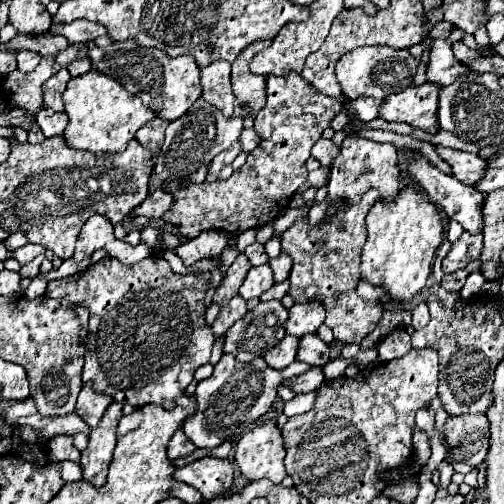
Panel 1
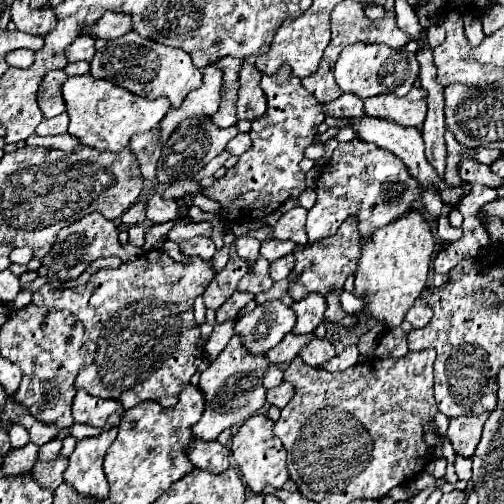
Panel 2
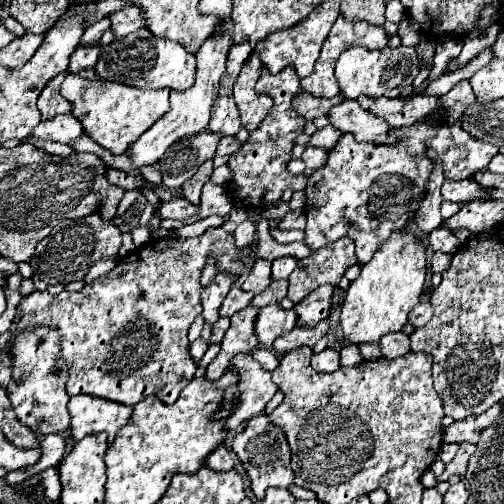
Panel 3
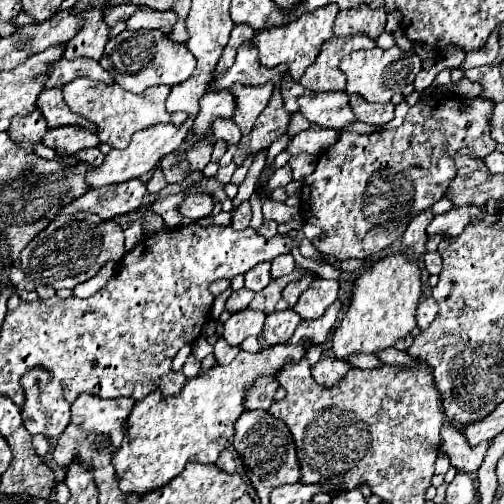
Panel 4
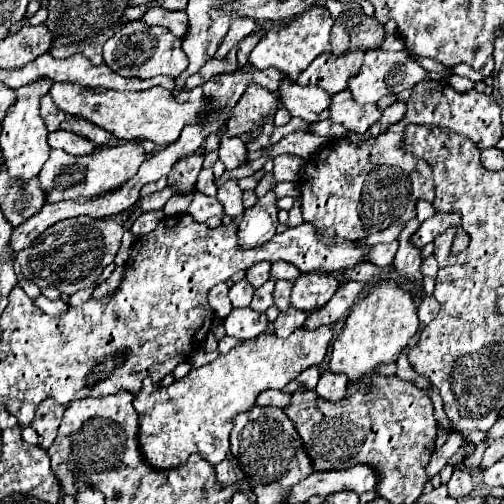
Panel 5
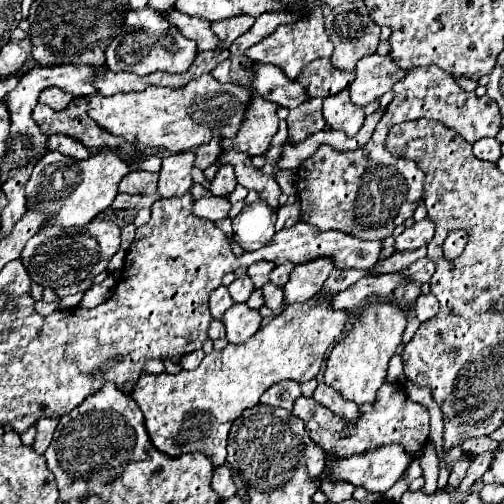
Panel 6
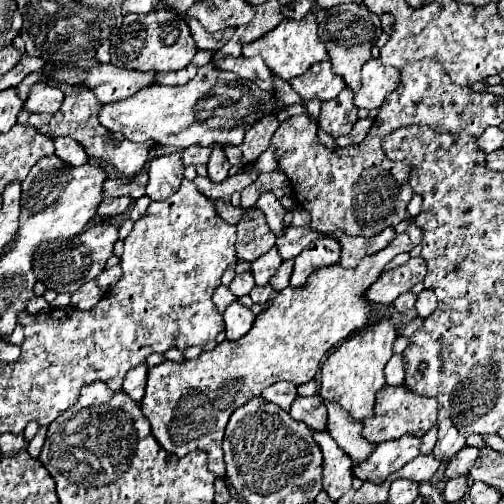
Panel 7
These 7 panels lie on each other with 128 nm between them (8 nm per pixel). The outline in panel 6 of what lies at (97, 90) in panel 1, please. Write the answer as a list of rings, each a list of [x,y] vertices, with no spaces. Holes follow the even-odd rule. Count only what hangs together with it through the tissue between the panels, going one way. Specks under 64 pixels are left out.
[[[210,72],[190,80],[184,88],[150,86],[142,92],[126,92],[114,96],[92,96],[88,114],[104,130],[124,136],[132,134],[136,142],[152,148],[166,148],[168,152],[186,152],[190,148],[208,144],[214,134],[232,140],[244,120],[244,112],[252,100],[252,90],[240,84],[220,84]],[[54,86],[40,92],[40,98],[38,98],[40,104],[48,104],[52,110],[64,110],[70,100],[72,100],[72,94],[64,92],[60,88],[54,88]]]

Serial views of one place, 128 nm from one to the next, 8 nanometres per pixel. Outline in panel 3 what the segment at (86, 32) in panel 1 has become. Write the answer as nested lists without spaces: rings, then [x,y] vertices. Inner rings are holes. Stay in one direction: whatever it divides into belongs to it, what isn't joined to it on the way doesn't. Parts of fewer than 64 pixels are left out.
[[[136,6],[118,10],[118,12],[110,14],[108,18],[110,18],[112,30],[114,30],[114,34],[118,38],[128,36],[130,32],[136,32],[136,30],[140,30],[144,26],[144,10],[142,8],[136,8]]]

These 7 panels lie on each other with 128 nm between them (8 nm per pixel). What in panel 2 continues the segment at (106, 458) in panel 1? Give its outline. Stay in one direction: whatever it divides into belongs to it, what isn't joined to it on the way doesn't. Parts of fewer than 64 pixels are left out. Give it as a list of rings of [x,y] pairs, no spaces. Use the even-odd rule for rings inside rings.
[[[116,428],[104,430],[94,438],[84,438],[76,442],[74,452],[68,458],[68,468],[64,470],[64,484],[72,486],[80,496],[94,498],[98,502],[108,496],[108,480],[102,470],[102,458],[108,446],[116,438]]]

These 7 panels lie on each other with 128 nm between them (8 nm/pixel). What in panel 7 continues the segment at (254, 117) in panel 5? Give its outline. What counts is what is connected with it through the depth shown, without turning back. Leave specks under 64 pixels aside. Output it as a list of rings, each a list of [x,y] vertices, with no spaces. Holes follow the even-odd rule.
[[[264,116],[260,122],[256,122],[244,136],[244,142],[242,142],[242,152],[244,156],[260,156],[268,144],[270,144],[270,138],[272,134],[276,132],[278,128],[278,120],[276,116]]]

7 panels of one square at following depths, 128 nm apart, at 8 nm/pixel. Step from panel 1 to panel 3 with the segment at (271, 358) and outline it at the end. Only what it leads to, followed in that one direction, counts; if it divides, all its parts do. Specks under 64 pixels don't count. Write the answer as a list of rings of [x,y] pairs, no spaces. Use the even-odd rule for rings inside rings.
[[[330,318],[320,320],[320,324],[316,324],[312,328],[296,326],[296,328],[292,328],[292,332],[278,338],[272,344],[272,350],[282,356],[282,354],[286,354],[286,352],[290,352],[294,348],[300,348],[300,346],[310,346],[312,348],[318,340],[322,340],[328,334],[328,330],[330,330]]]

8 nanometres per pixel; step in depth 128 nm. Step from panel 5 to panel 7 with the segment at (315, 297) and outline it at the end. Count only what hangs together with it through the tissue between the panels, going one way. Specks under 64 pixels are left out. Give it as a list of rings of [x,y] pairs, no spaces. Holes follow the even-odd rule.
[[[318,236],[312,244],[308,244],[308,248],[304,248],[304,252],[300,252],[300,256],[296,256],[290,284],[300,286],[314,270],[336,264],[338,260],[340,260],[338,240],[332,236]]]

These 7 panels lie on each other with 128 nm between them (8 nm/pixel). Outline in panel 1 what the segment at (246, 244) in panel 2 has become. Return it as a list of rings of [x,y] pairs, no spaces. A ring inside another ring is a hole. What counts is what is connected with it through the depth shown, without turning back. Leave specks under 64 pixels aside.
[[[260,242],[250,244],[250,246],[244,250],[244,254],[246,254],[246,258],[250,260],[250,264],[252,264],[252,266],[260,266],[260,264],[268,262],[268,256],[266,256],[264,246],[262,246]]]

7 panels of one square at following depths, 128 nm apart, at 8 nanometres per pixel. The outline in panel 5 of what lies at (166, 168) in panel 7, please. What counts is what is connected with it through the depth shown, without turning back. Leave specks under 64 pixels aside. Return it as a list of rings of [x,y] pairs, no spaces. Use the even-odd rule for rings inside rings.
[[[194,152],[192,156],[186,156],[184,160],[176,162],[172,166],[172,172],[168,174],[168,186],[174,186],[176,192],[190,192],[196,184],[202,160],[204,160],[202,152]]]

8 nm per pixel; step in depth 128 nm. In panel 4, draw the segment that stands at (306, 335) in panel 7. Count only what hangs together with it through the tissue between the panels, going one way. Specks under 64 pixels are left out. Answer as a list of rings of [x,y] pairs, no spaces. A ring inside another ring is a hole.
[[[456,206],[446,214],[438,214],[432,218],[432,222],[428,224],[426,232],[428,236],[432,234],[444,234],[444,236],[456,236],[464,230],[464,226],[472,220],[476,220],[480,216],[480,212],[476,208],[470,206]],[[288,342],[262,348],[256,354],[240,352],[230,364],[226,364],[226,366],[216,364],[208,372],[202,372],[202,374],[190,378],[184,384],[184,388],[174,396],[164,398],[156,390],[156,392],[150,392],[144,400],[138,400],[134,404],[130,416],[128,416],[126,438],[122,442],[122,448],[120,448],[120,452],[114,454],[114,460],[112,460],[116,474],[120,478],[120,488],[124,492],[144,494],[144,492],[150,492],[154,488],[164,486],[168,480],[178,476],[184,470],[184,466],[192,460],[196,460],[200,464],[216,462],[220,452],[228,446],[228,440],[234,434],[234,420],[244,412],[244,396],[254,386],[254,382],[260,376],[276,376],[276,372],[280,372],[280,368],[284,368],[286,362],[296,364],[304,356],[306,356],[306,344],[294,344],[292,346]]]

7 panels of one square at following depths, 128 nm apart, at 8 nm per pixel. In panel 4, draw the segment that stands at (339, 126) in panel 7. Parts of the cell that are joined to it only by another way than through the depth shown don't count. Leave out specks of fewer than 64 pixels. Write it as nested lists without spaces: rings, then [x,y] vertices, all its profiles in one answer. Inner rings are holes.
[[[350,94],[350,104],[352,104],[352,112],[356,112],[356,120],[364,122],[364,124],[386,124],[394,118],[394,106],[388,104],[370,104],[364,98]]]

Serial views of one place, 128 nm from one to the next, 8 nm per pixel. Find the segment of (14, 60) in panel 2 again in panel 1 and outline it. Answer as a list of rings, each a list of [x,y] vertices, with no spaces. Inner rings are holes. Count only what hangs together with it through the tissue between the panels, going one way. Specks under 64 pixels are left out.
[[[22,50],[22,52],[18,54],[18,70],[20,70],[20,72],[32,72],[32,70],[38,66],[38,62],[40,62],[40,56],[38,56],[36,52],[26,52],[26,50]]]

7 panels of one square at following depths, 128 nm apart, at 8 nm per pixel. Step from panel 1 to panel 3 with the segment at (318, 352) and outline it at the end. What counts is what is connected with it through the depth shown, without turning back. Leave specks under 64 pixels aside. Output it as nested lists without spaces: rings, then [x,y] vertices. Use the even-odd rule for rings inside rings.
[[[326,348],[320,354],[312,354],[312,368],[316,372],[336,372],[340,368],[340,356],[338,356],[338,352]]]

